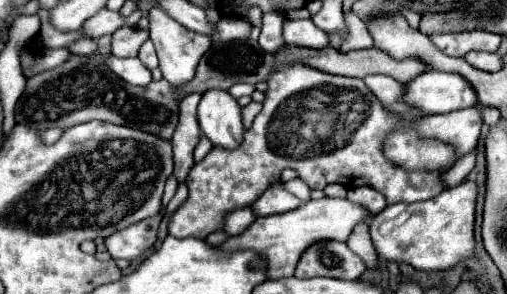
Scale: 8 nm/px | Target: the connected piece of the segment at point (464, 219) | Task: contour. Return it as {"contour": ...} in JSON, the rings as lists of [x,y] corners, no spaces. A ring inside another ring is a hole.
{"contour":[[[463,181],[429,201],[387,205],[381,213],[373,215],[369,223],[377,255],[383,261],[407,263],[419,271],[449,269],[461,259],[471,257],[475,247],[475,199],[477,185],[473,181]]]}

